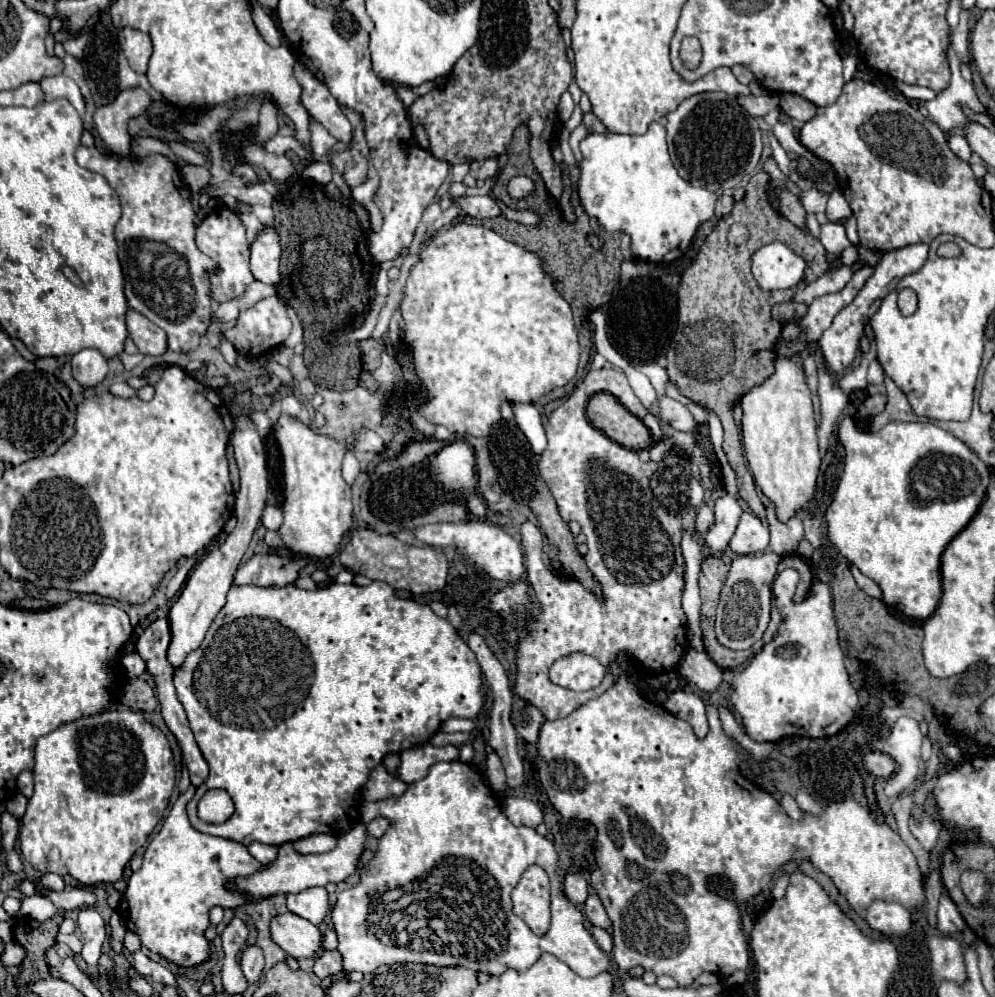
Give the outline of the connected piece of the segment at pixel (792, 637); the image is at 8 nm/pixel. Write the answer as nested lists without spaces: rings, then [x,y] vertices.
[[[783,570],[773,581],[773,596],[781,616],[781,626],[775,638],[769,644],[765,644],[761,652],[753,656],[753,660],[743,668],[743,672],[729,674],[729,684],[733,686],[731,704],[745,722],[747,736],[755,742],[777,742],[783,736],[793,736],[793,734],[809,736],[809,738],[833,736],[853,720],[853,714],[859,708],[857,692],[851,688],[843,658],[839,658],[841,648],[835,628],[831,590],[825,582],[815,582],[811,596],[805,602],[795,604],[793,602],[795,576],[796,570]]]

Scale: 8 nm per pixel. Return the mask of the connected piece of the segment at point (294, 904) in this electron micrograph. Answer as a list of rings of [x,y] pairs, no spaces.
[[[307,888],[299,894],[289,894],[287,910],[313,924],[321,924],[329,912],[327,890],[325,888]]]

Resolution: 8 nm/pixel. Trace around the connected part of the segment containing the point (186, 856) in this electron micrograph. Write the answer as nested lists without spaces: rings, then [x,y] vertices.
[[[189,786],[173,804],[159,834],[149,842],[143,866],[133,872],[117,908],[123,926],[135,932],[145,948],[179,966],[197,966],[209,958],[209,942],[203,936],[209,926],[209,910],[213,906],[233,909],[247,904],[243,896],[225,890],[225,884],[235,876],[249,876],[261,866],[241,844],[191,828],[185,806],[193,792],[195,786]]]

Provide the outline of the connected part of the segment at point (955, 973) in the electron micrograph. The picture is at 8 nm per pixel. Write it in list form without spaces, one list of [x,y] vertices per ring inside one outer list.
[[[937,934],[927,938],[931,969],[937,980],[965,980],[965,964],[963,964],[963,946],[961,940]]]

